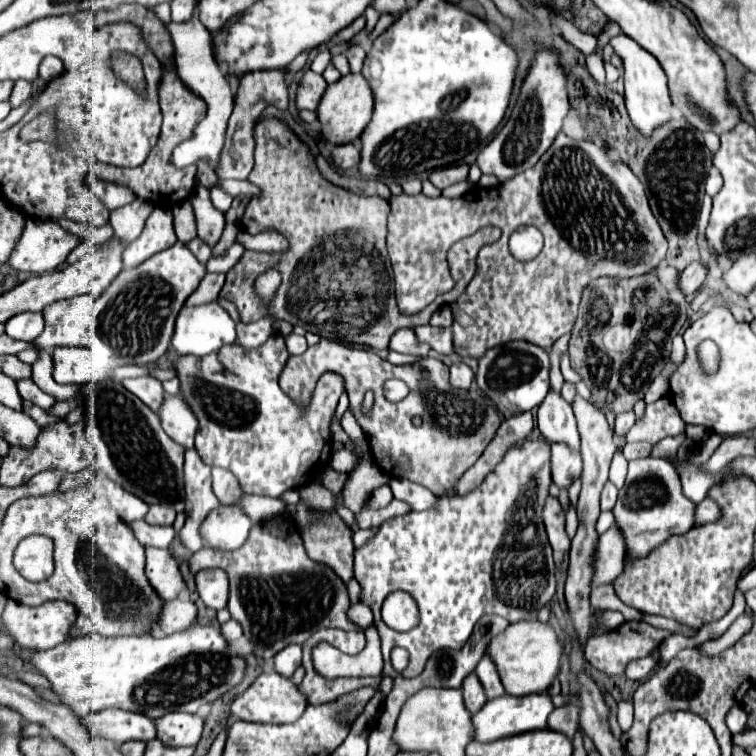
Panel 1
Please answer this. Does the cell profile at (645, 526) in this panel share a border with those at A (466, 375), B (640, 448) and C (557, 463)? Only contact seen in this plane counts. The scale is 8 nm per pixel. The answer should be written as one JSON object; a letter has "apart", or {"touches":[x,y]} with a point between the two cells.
{"A":"apart","B":{"touches":[639,458]},"C":"apart"}

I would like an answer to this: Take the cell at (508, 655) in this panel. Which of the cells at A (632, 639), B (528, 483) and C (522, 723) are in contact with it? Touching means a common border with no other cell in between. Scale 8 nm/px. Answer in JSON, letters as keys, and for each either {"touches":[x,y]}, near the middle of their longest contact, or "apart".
{"A":"apart","B":{"touches":[525,619]},"C":{"touches":[526,694]}}

